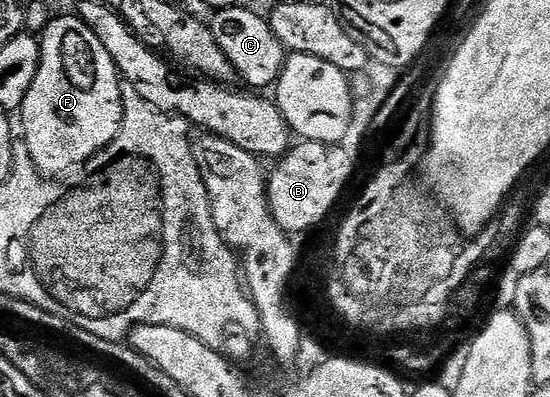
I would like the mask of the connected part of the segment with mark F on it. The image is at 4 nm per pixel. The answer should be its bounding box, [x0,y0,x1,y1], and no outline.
[19,16,123,180]

